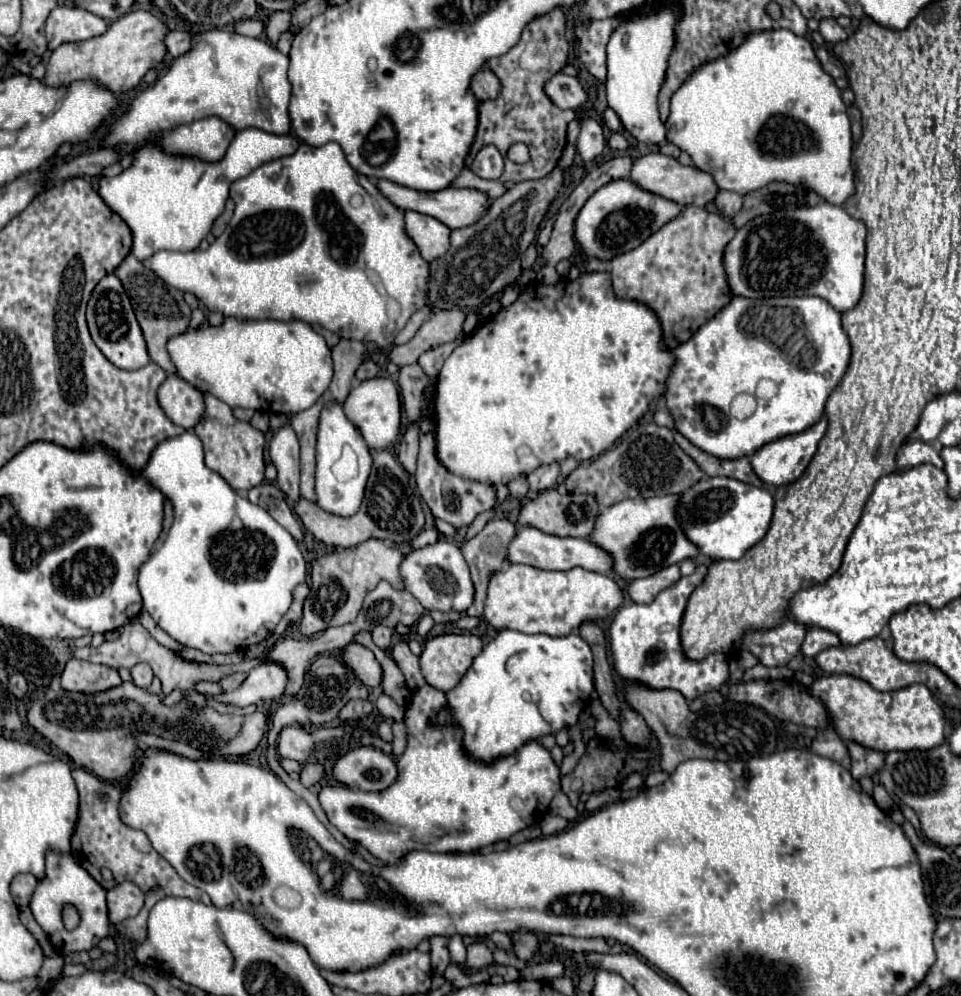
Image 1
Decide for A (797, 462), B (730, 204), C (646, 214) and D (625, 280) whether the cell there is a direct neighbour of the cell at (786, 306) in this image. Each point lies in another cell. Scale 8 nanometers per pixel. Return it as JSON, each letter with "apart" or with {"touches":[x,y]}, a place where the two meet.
{"A":{"touches":[788,434]},"B":"apart","C":"apart","D":{"touches":[704,323]}}

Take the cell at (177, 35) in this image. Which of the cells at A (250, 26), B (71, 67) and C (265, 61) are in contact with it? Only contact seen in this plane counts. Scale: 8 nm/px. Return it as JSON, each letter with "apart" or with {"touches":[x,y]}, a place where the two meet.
{"A":"apart","B":{"touches":[164,41]},"C":{"touches":[190,49]}}

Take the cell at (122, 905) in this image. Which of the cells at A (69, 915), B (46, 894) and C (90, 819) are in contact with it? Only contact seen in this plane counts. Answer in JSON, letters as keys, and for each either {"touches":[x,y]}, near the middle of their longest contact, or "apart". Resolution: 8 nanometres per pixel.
{"A":"apart","B":{"touches":[108,909]},"C":{"touches":[140,890]}}

